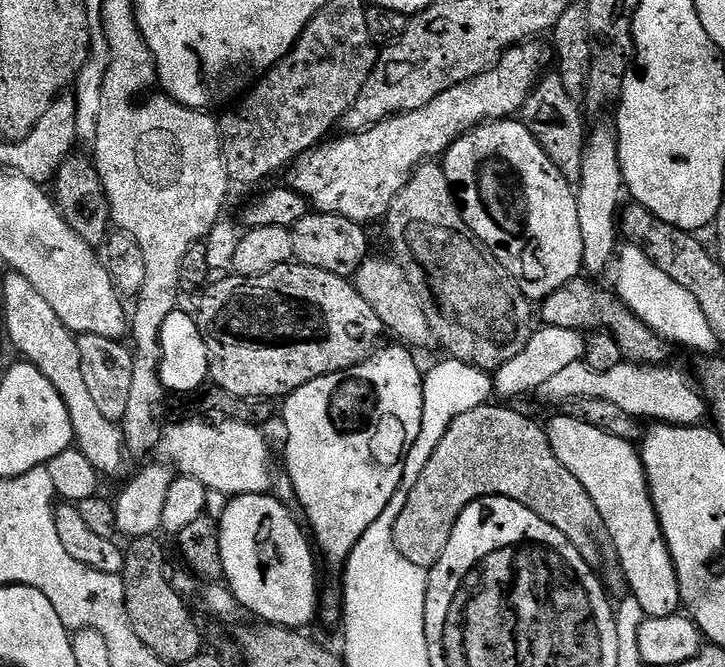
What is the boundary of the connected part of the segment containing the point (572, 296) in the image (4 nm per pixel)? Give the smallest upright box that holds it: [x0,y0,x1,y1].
[542,278,665,364]

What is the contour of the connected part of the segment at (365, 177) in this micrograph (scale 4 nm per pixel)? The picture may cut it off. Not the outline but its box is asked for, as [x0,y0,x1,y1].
[290,42,544,226]

